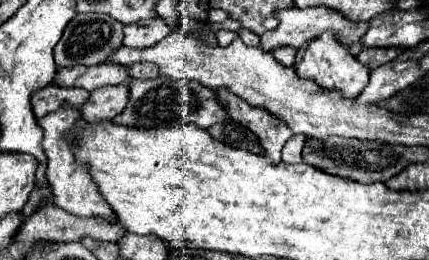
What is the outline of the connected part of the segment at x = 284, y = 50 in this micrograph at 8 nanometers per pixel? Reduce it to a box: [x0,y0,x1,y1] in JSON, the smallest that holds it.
[272,47,296,67]

